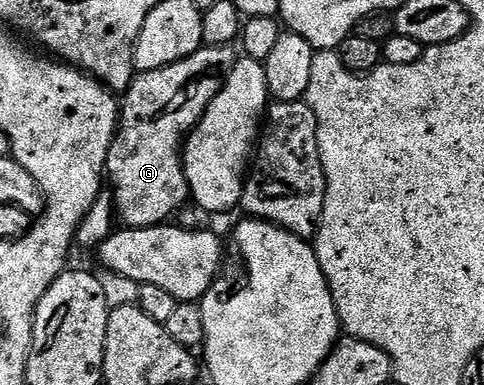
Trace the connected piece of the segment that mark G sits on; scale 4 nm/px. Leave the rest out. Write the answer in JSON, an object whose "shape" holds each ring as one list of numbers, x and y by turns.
{"shape":[[203,46,187,59,163,70,134,75,119,108,117,132,105,163,108,183,110,180,114,188,111,199,124,227,164,224,172,212,180,213,186,207,190,195,183,145,236,66,239,56,233,51,232,47]]}

